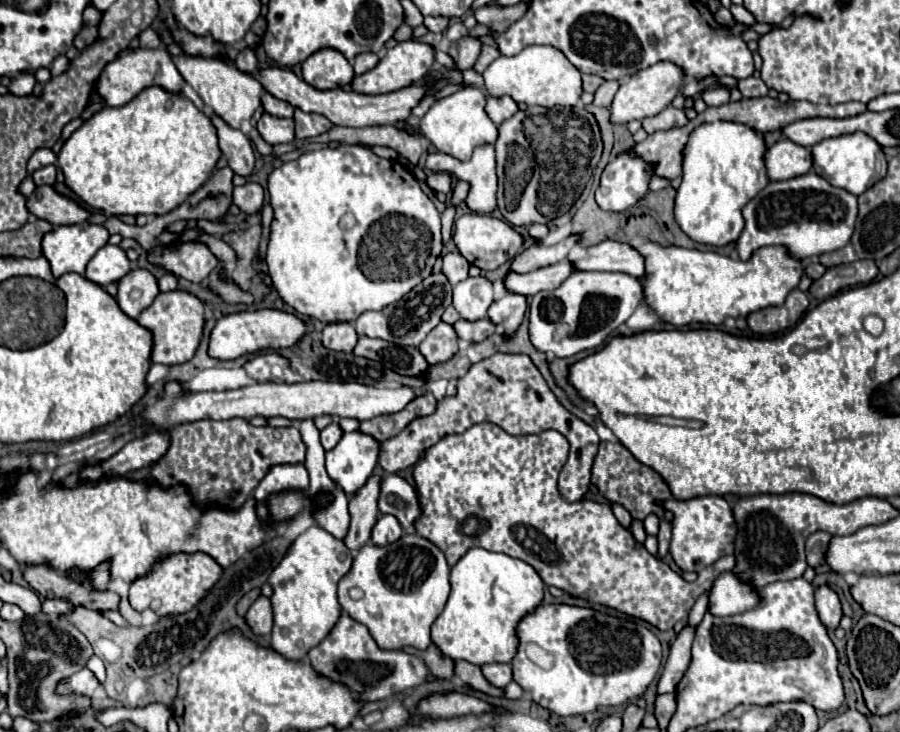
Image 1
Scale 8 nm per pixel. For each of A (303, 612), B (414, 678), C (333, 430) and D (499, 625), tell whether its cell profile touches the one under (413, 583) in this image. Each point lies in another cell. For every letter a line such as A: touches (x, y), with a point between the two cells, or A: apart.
A: touches (340, 580)
B: touches (370, 633)
C: apart
D: touches (443, 607)

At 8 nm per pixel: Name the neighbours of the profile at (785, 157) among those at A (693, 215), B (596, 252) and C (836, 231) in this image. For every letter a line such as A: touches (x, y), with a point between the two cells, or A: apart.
A: touches (764, 165)
B: apart
C: touches (791, 177)

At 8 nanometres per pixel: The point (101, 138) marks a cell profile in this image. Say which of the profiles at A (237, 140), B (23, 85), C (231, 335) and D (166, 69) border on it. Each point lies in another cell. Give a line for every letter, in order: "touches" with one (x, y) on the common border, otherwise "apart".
A: touches (216, 134)
B: apart
C: apart
D: touches (141, 91)

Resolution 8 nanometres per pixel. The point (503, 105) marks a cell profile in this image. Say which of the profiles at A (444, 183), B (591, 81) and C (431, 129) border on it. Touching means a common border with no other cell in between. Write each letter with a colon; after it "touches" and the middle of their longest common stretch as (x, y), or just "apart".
A: apart
B: apart
C: touches (488, 114)

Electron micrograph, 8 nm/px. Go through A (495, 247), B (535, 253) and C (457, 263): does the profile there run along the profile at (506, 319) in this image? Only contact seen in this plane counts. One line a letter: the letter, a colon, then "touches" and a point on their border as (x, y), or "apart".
A: apart
B: apart
C: apart

